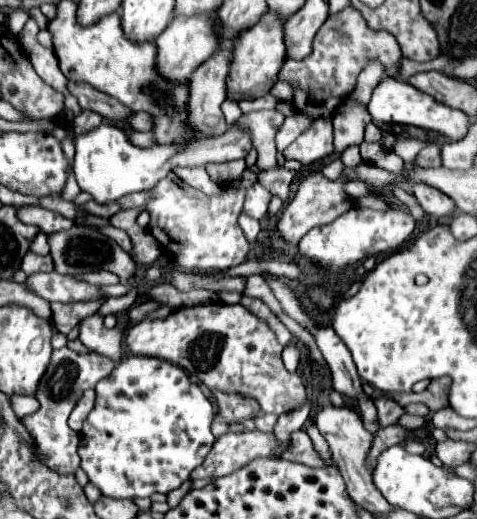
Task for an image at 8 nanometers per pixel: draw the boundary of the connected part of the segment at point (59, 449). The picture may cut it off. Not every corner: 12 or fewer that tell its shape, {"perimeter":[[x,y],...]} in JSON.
{"perimeter":[[52,352],[22,418],[36,458],[74,474],[80,436],[68,416],[114,370],[102,354]]}

